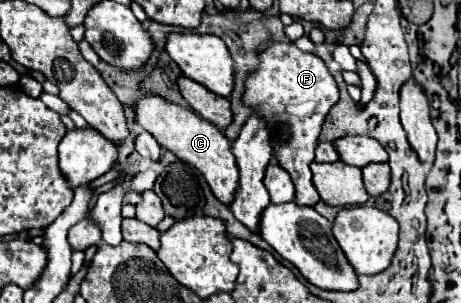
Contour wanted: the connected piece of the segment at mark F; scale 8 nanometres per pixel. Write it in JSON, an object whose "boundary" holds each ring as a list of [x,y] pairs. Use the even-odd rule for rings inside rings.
{"boundary":[[[273,42],[259,54],[259,68],[247,78],[245,104],[257,114],[267,118],[275,156],[279,164],[289,172],[295,184],[295,202],[301,206],[315,206],[321,198],[311,182],[309,164],[315,158],[317,138],[329,108],[339,100],[339,88],[329,74],[325,62],[315,54],[301,52],[293,42]]]}

